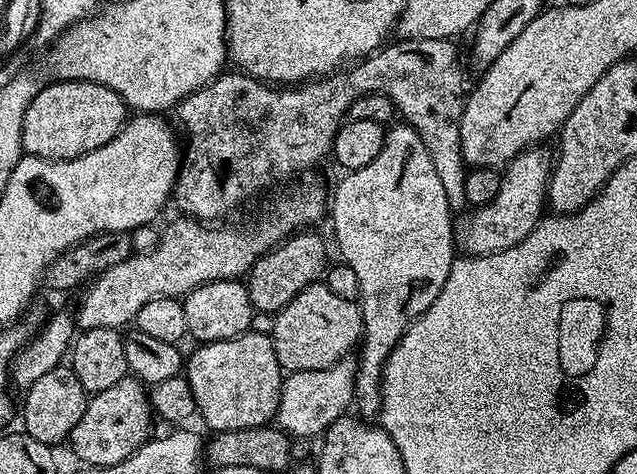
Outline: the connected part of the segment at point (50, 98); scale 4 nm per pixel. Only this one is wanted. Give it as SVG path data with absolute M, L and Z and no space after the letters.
M55 80L54 85L43 84L39 88L38 93L32 99L32 103L28 103L28 111L24 111L24 127L22 128L22 151L23 154L32 157L42 157L46 161L71 161L80 155L84 155L88 151L92 151L96 147L104 147L104 143L108 143L112 138L122 130L122 126L128 120L128 106L120 95L116 95L116 91L112 91L108 87L104 87L100 83L92 83L91 81L60 81Z

